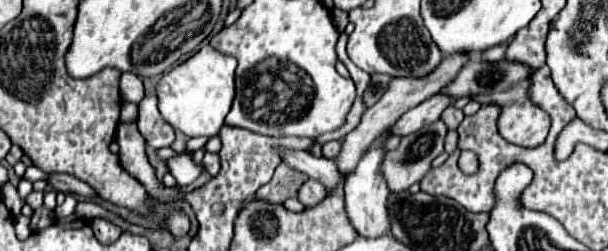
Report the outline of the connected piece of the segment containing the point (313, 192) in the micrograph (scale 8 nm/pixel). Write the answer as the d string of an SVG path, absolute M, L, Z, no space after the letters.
M308 179L306 183L302 183L302 187L298 189L298 199L302 205L310 207L314 203L320 203L322 195L326 193L326 187L322 183L318 183L316 179Z

